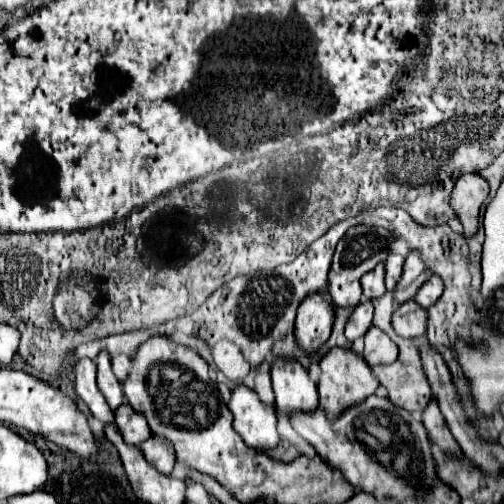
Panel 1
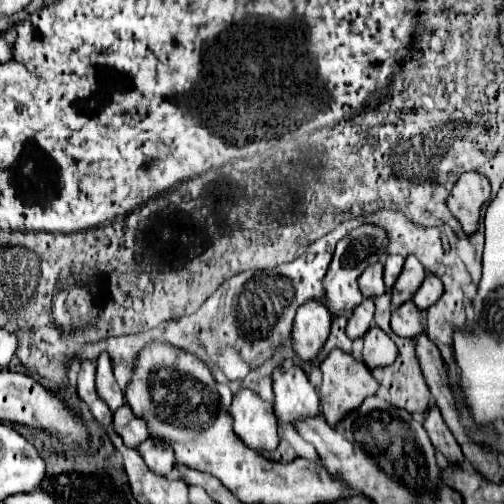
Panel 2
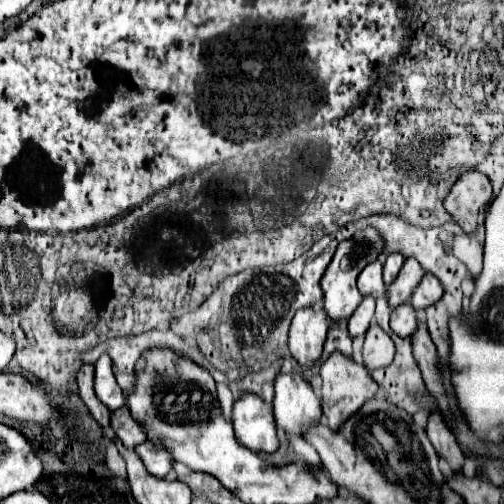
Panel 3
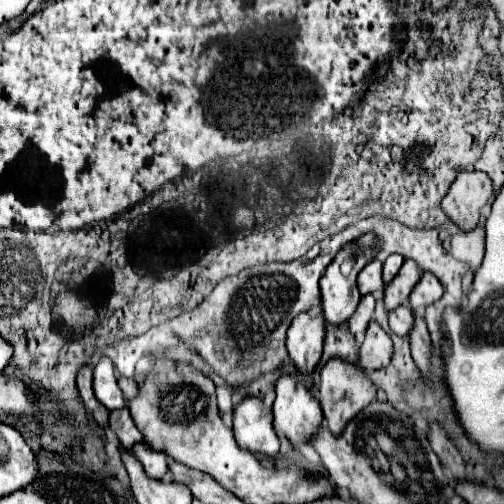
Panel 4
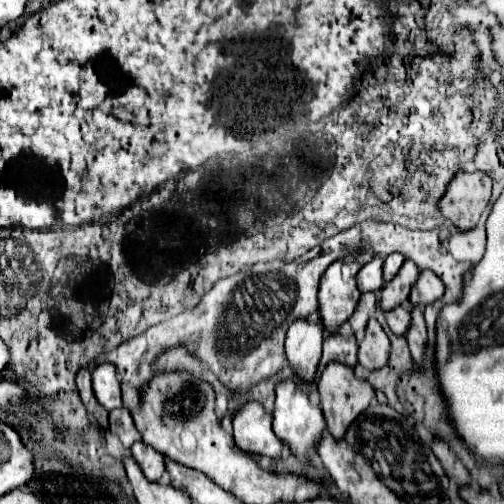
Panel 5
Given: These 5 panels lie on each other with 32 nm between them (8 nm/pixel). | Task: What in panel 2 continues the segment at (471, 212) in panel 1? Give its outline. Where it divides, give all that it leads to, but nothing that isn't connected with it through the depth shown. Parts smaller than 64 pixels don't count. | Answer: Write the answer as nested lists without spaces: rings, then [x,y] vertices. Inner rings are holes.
[[[466,172],[458,178],[448,198],[450,212],[462,224],[466,236],[472,236],[478,230],[480,208],[490,198],[490,182],[478,172]]]

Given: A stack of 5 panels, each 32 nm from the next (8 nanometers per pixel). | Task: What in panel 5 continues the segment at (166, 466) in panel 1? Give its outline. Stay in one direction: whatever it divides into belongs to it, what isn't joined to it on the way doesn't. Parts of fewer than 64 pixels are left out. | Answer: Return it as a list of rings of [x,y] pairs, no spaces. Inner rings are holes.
[[[136,442],[132,446],[132,456],[140,464],[140,468],[148,480],[160,480],[162,474],[166,472],[166,462],[164,462],[166,458],[144,442]]]

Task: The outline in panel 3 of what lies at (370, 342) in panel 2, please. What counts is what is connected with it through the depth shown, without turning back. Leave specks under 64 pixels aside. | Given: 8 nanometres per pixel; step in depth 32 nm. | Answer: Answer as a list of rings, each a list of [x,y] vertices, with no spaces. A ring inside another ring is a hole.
[[[372,324],[366,332],[364,348],[362,348],[364,366],[370,372],[376,368],[390,366],[394,360],[394,354],[396,354],[396,348],[394,348],[394,342],[390,340],[390,336],[378,324]]]

